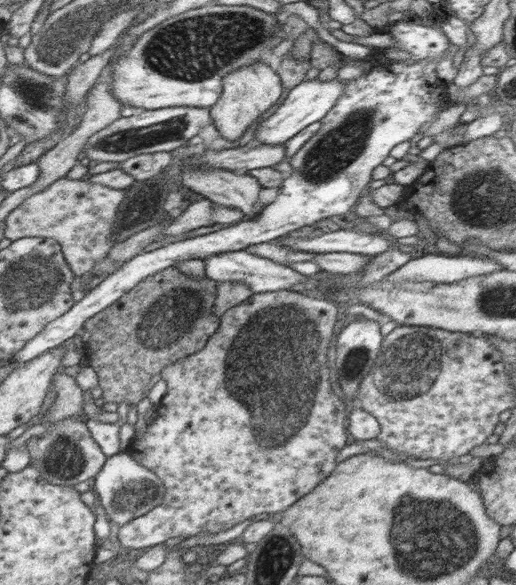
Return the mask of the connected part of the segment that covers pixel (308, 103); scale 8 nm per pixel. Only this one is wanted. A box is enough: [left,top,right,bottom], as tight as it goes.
[252,78,345,146]

